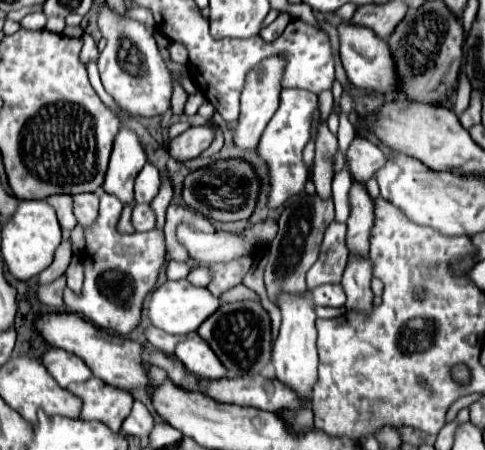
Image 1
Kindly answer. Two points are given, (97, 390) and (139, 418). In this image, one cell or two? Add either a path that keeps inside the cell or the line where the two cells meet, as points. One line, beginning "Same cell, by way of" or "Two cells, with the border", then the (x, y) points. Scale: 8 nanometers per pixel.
Two cells, with the border (120, 433), (121, 426), (123, 425), (125, 418), (127, 418), (127, 416), (131, 413), (131, 408), (134, 400)

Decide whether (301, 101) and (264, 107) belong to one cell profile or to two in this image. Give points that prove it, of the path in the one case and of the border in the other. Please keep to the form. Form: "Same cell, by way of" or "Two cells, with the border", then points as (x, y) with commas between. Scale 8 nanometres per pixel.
Two cells, with the border (257, 148), (264, 129), (279, 107), (282, 89)

